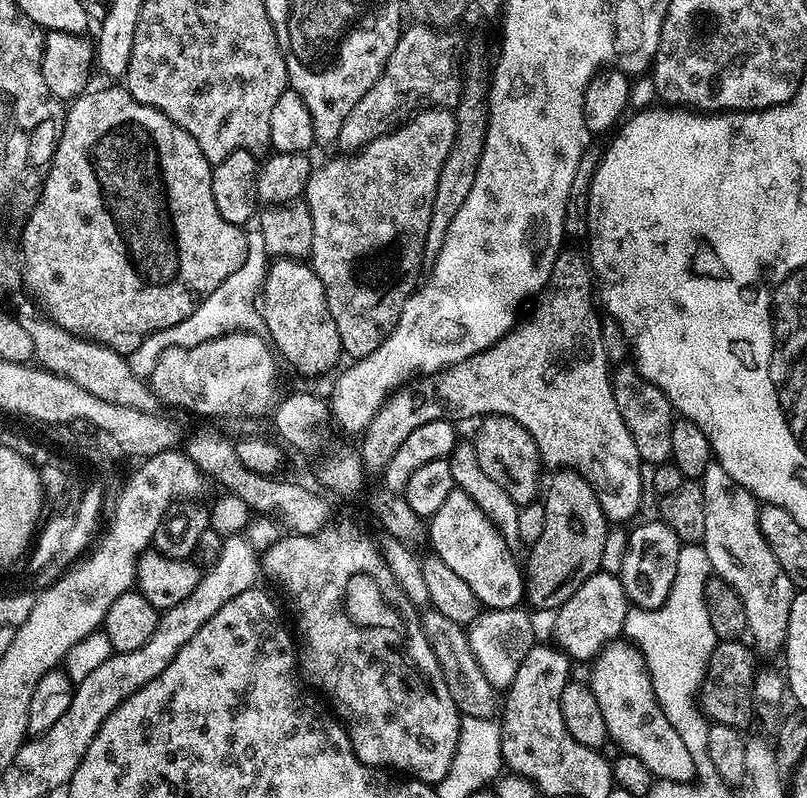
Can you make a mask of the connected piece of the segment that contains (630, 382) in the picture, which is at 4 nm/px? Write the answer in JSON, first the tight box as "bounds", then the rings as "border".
{"bounds":[612,362,674,466],"border":[[[630,362],[621,363],[613,371],[612,389],[618,412],[630,430],[630,438],[634,438],[634,447],[638,449],[641,461],[648,466],[669,463],[672,459],[670,430],[674,421],[674,409],[668,396],[657,384],[643,376],[633,363],[630,365]]]}

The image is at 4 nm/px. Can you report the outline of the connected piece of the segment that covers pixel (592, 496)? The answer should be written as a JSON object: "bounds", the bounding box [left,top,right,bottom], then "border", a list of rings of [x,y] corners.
{"bounds":[526,470,610,610],"border":[[[556,470],[551,474],[552,481],[549,484],[547,481],[542,496],[546,527],[538,542],[530,545],[528,568],[526,564],[526,600],[536,608],[555,610],[575,594],[586,578],[601,571],[610,521],[598,502],[596,491],[581,472]]]}

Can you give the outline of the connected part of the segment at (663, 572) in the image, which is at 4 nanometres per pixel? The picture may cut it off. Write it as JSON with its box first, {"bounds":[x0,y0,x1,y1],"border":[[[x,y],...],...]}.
{"bounds":[618,518,682,609],"border":[[[653,518],[652,521],[640,524],[629,531],[627,549],[618,566],[618,575],[633,607],[656,609],[664,604],[677,576],[678,554],[682,548],[682,541],[674,530],[659,518]]]}

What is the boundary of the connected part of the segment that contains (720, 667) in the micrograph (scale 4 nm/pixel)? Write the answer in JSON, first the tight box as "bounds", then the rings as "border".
{"bounds":[698,639,758,730],"border":[[[743,639],[721,640],[717,643],[704,668],[704,681],[700,683],[698,693],[698,708],[711,723],[741,730],[747,729],[748,719],[752,716],[752,679],[758,671],[756,660],[752,657],[753,649],[744,643]]]}

